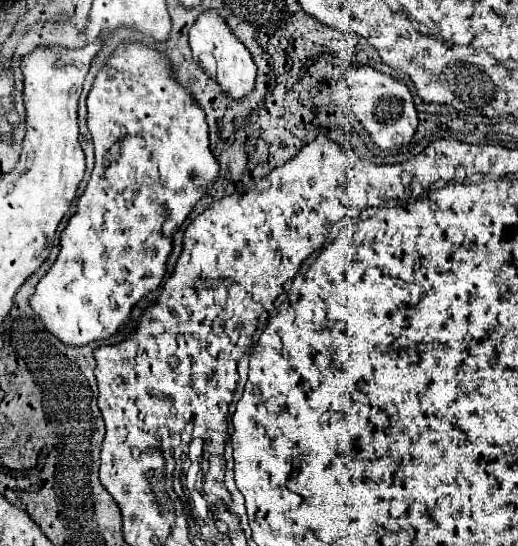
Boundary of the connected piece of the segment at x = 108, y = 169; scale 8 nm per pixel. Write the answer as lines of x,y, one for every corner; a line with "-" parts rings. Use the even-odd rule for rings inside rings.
140,44
120,46
106,70
96,76
88,94
88,130
96,156
90,182
78,200
76,214
62,232
56,262
50,272
40,278
30,298
30,308
46,330
68,346
86,346
114,336
126,318
130,318
132,308
158,288
172,252
172,238
162,236
162,200
166,200
170,218
182,224
194,204
208,194
210,184
218,180
220,172
220,164
210,148
202,108
196,106
188,90
174,82
170,62
-
116,144
120,146
118,156
110,152

